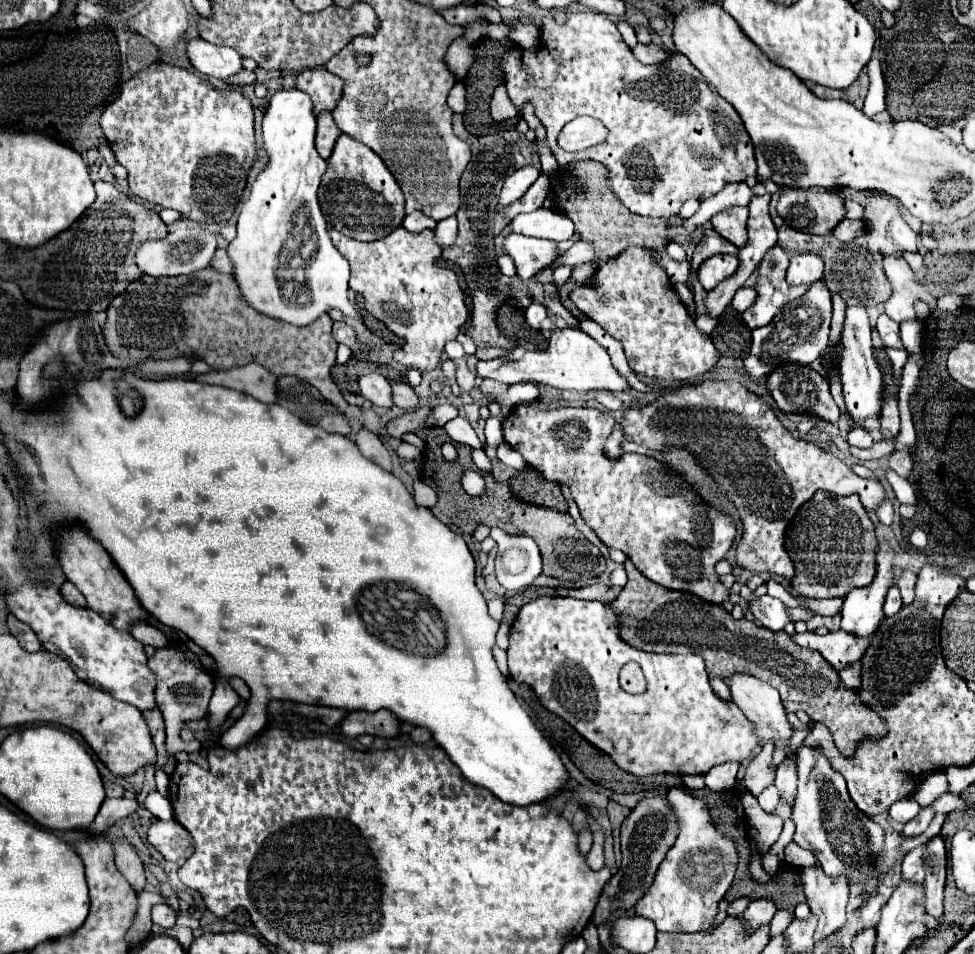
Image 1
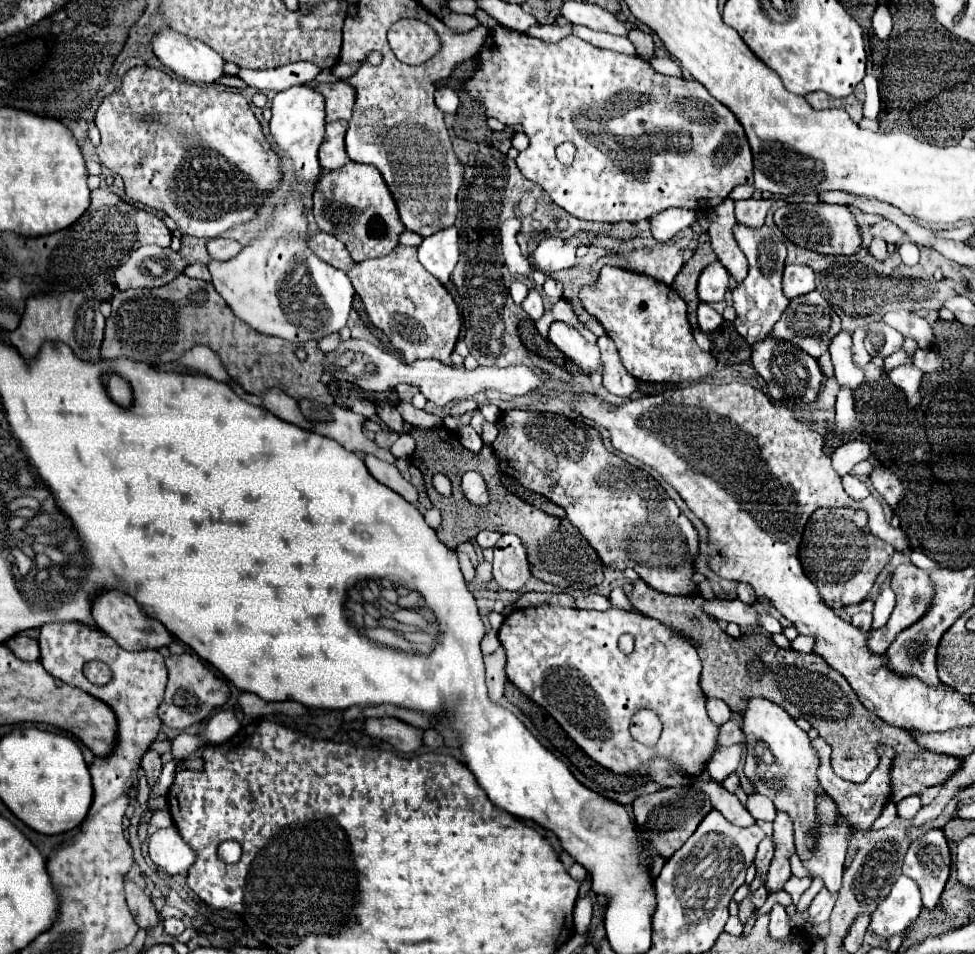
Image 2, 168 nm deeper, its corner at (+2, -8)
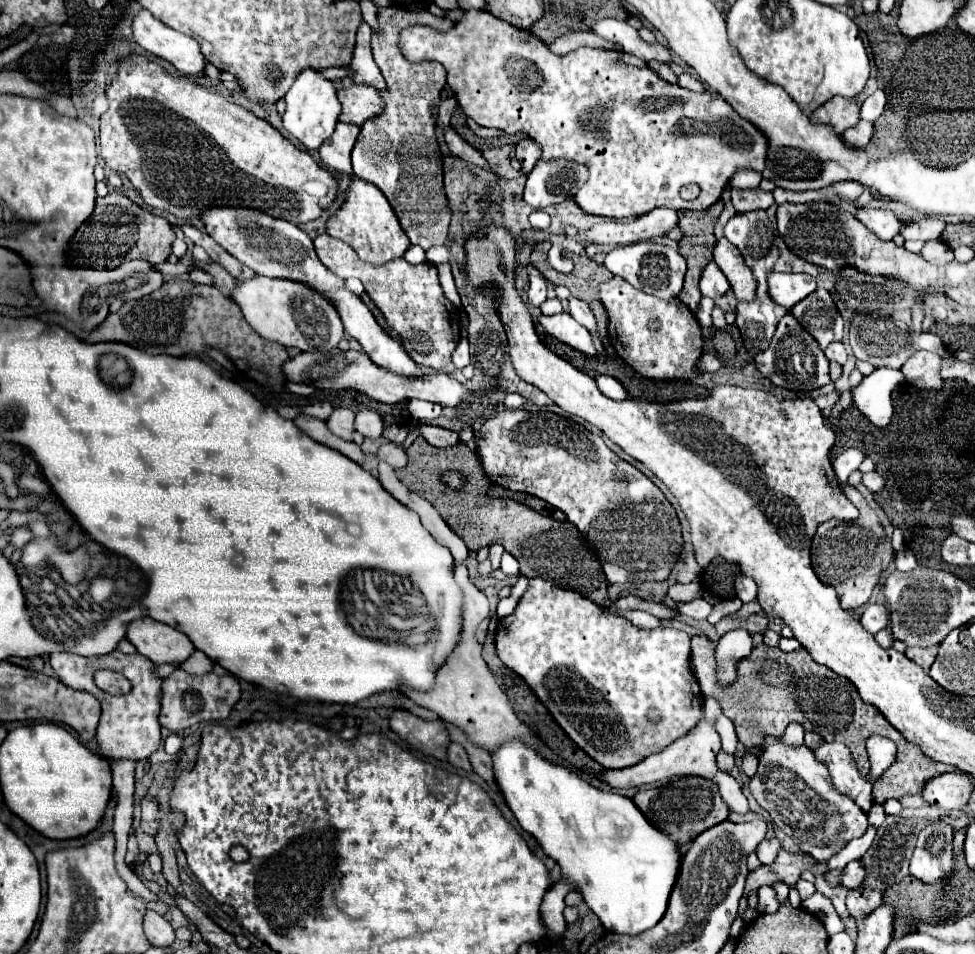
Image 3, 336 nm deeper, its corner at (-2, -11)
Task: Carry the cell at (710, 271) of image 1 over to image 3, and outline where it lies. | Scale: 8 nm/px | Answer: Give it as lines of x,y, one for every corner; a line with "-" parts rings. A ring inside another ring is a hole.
709,262
701,274
701,294
709,296
713,300
721,298
729,290
729,282
725,274
719,270
715,262

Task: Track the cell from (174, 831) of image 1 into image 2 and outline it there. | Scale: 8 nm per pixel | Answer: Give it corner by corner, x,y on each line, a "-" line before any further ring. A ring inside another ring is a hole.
173,825
167,829
157,829
149,837
149,857
169,875
187,873
195,863
195,851
183,841

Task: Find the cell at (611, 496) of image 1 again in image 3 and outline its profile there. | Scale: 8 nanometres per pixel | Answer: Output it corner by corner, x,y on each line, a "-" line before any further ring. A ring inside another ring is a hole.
505,410
481,426
481,436
475,438
475,450
493,484
537,496
553,508
563,510
567,520
573,522
593,546
611,584
665,580
669,576
683,550
677,514
663,492
643,472
611,452
601,436
553,412
529,414
527,410

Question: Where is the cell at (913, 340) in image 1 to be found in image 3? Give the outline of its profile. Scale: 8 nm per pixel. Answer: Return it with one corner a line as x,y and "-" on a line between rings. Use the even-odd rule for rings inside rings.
877,368
873,374
865,376
859,386
851,390
853,404
859,412
877,428
885,428
893,416
891,392
905,382
901,370

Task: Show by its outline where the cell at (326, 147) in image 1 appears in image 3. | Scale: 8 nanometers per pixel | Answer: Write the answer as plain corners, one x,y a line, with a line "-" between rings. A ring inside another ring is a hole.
339,122
333,136
319,146
321,160
341,174
351,174
351,150
359,136
359,126

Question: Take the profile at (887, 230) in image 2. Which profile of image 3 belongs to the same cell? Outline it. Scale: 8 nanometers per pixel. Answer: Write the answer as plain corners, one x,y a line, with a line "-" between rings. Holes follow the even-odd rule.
923,218
923,220
917,220
917,222
911,222
907,224
901,234
905,236
905,240
935,240
943,230
945,230
947,222
943,218

